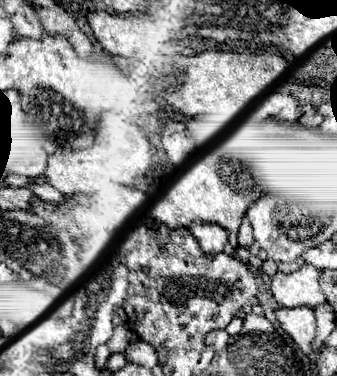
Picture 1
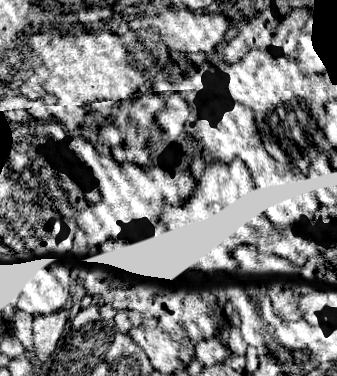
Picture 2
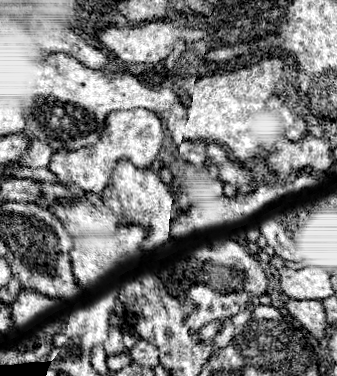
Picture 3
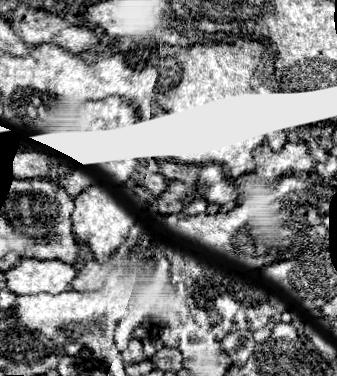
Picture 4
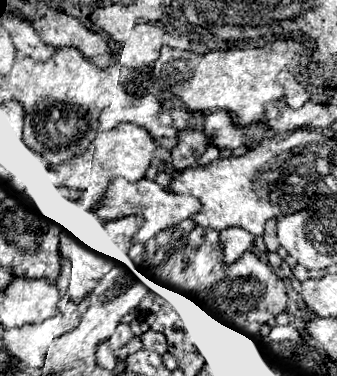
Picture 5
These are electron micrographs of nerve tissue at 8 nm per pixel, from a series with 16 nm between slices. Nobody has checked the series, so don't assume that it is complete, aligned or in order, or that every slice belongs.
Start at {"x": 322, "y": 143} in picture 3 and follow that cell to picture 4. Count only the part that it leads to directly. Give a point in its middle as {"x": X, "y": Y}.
{"x": 270, "y": 167}

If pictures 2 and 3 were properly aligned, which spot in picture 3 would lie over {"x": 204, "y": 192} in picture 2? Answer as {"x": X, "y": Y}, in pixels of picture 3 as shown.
{"x": 160, "y": 195}

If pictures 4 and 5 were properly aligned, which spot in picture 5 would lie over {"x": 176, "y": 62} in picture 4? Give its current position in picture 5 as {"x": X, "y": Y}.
{"x": 187, "y": 64}

